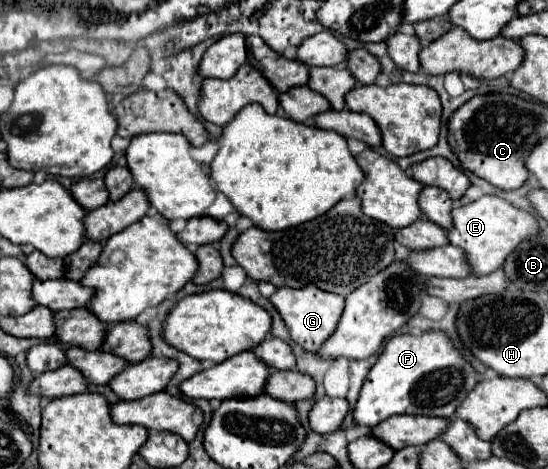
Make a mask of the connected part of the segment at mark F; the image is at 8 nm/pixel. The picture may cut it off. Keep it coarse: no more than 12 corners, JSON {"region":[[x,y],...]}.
{"region":[[444,333],[392,337],[352,417],[454,417],[476,371]]}

